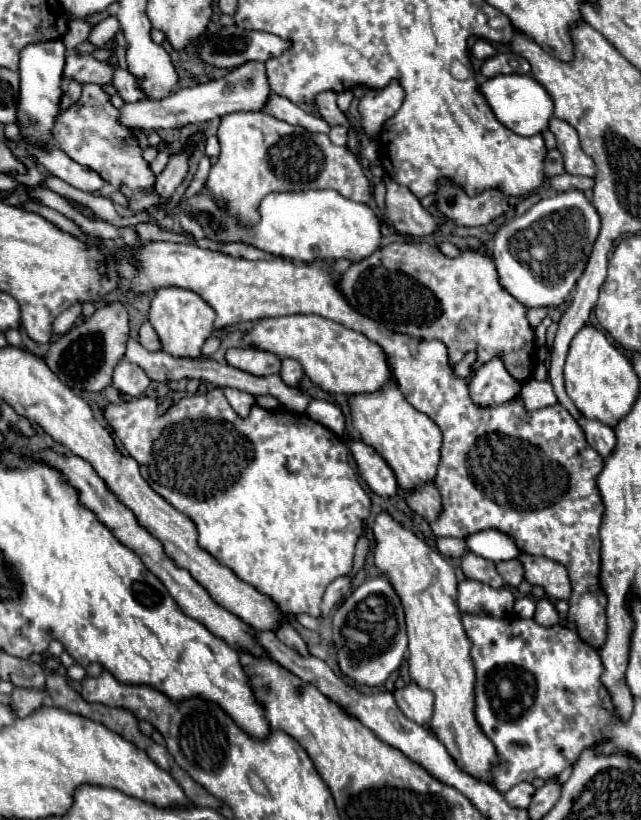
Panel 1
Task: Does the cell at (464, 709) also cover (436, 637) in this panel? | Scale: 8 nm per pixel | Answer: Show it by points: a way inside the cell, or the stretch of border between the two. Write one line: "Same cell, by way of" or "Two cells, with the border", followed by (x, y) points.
Same cell, by way of (465, 672)

